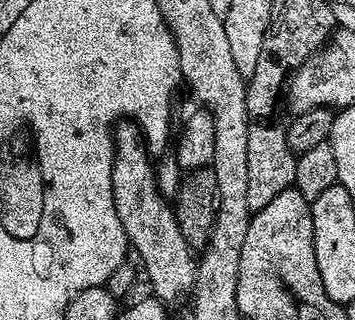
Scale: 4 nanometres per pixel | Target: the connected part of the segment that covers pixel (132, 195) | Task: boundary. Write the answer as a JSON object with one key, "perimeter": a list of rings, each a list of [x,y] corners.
{"perimeter":[[[133,120],[119,121],[117,123],[117,125],[115,125],[115,128],[114,128],[114,167],[112,168],[112,196],[114,197],[114,203],[116,204],[116,216],[120,216],[120,224],[124,224],[124,232],[126,233],[127,243],[129,243],[129,245],[132,247],[133,253],[134,253],[134,250],[135,250],[136,253],[138,253],[138,258],[139,259],[137,258],[137,261],[140,263],[140,266],[141,266],[140,261],[142,261],[142,266],[143,266],[144,269],[146,269],[146,278],[147,278],[148,281],[150,281],[149,293],[151,295],[153,295],[153,297],[157,298],[158,301],[163,303],[163,304],[171,304],[170,302],[178,302],[178,301],[181,300],[182,297],[185,296],[185,294],[186,294],[186,297],[187,297],[187,295],[189,295],[191,293],[191,291],[193,291],[194,281],[196,280],[196,272],[198,271],[198,268],[197,268],[197,265],[196,265],[196,254],[195,254],[195,251],[190,249],[190,245],[188,245],[186,243],[186,241],[184,240],[184,236],[180,236],[180,224],[176,224],[176,216],[174,215],[171,203],[169,201],[167,201],[167,199],[163,198],[161,192],[158,191],[158,180],[157,180],[157,177],[156,177],[155,163],[152,161],[152,155],[151,155],[150,151],[146,149],[146,144],[145,144],[145,141],[144,141],[144,139],[142,137],[142,131],[138,129],[138,123],[133,121]]]}

